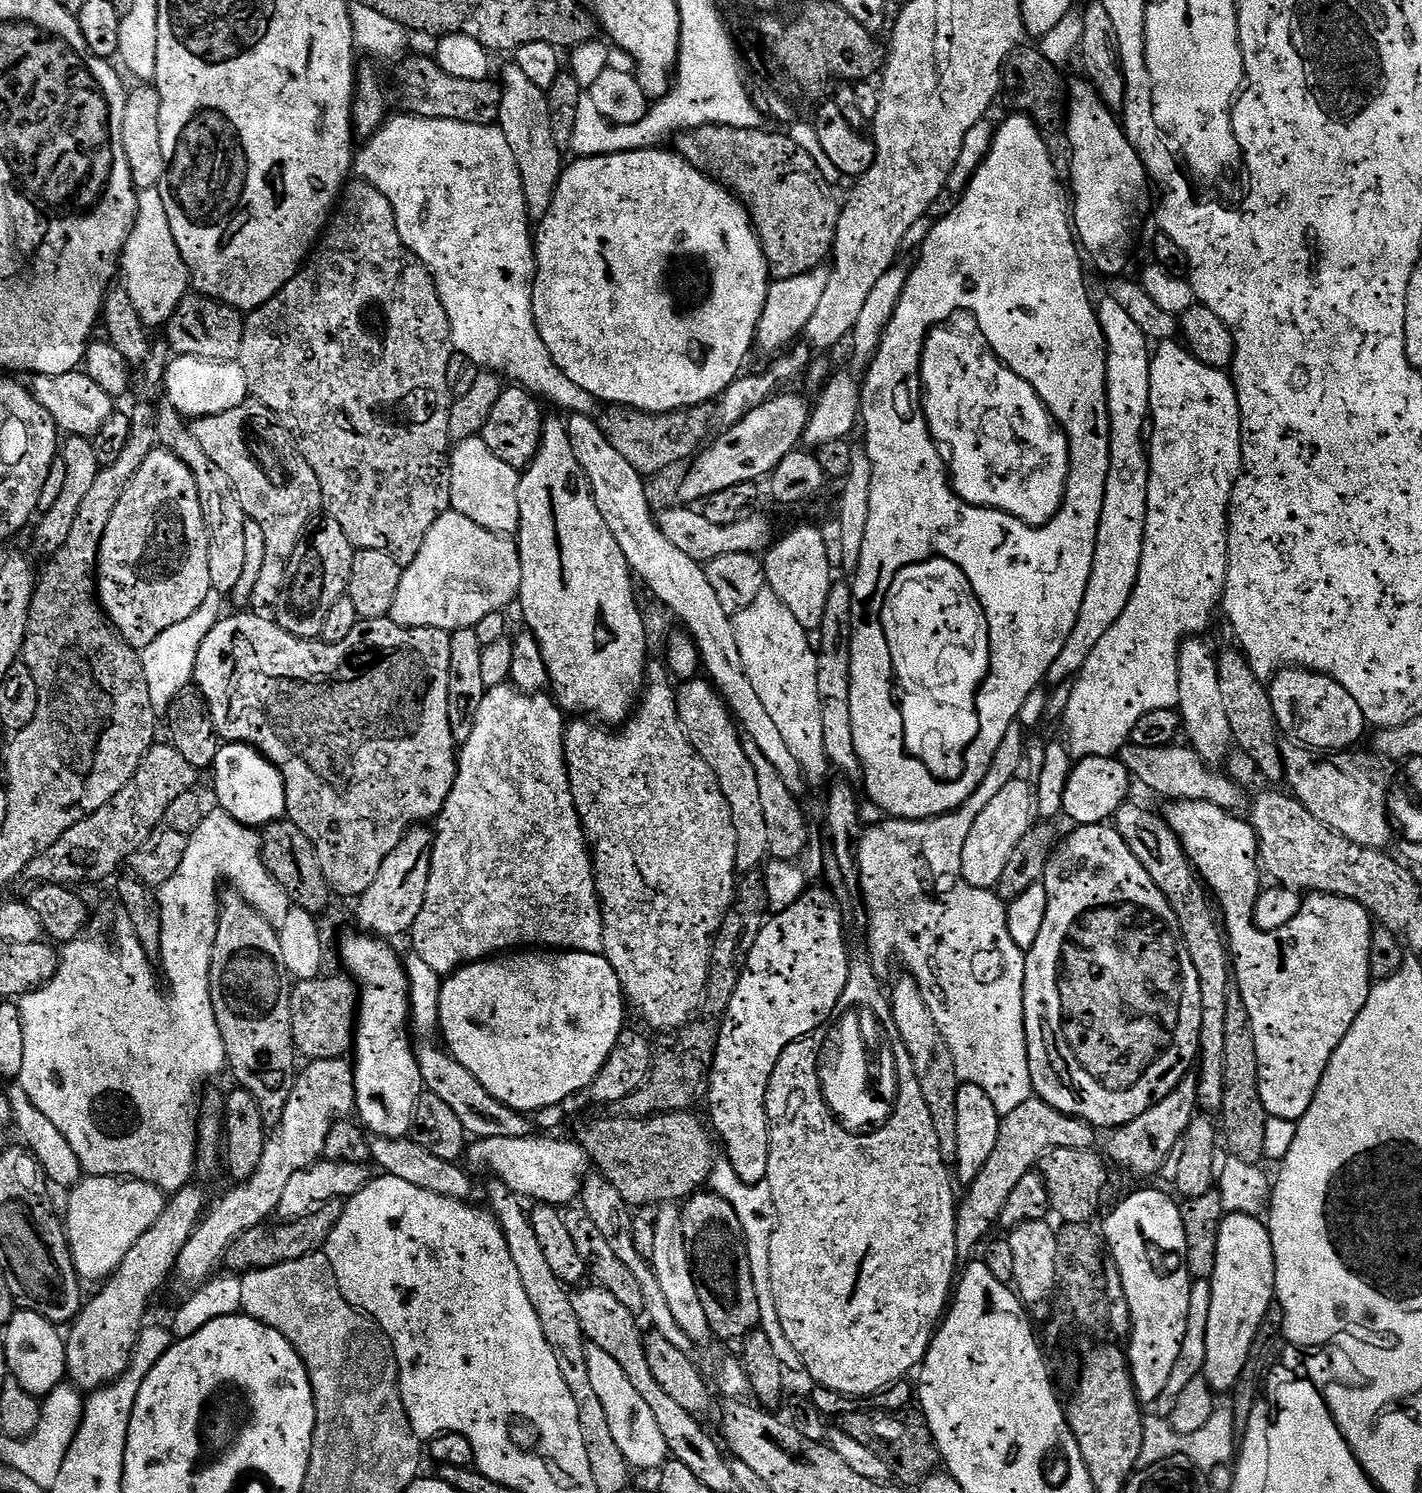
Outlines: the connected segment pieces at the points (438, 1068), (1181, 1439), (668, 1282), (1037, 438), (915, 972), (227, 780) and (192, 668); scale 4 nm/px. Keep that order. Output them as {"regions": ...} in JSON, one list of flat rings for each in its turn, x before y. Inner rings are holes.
{"regions":[[[443,1047,440,1048,424,1048,416,1052,416,1061,424,1079,424,1087,427,1091,438,1094,438,1098,442,1098,442,1102,446,1102,446,1106,454,1110,458,1122,462,1122,469,1137,485,1140,522,1138,529,1135,529,1117,525,1113,516,1112,510,1106,498,1102,498,1098,490,1095,486,1086,482,1086,482,1082,478,1082,478,1078,474,1078,474,1074,470,1074,466,1066,459,1064]],[[1218,1406,1214,1414,1210,1414,1210,1422,1197,1430,1195,1434,1179,1436,1167,1419,1155,1414,1144,1417,1144,1429,1142,1430,1142,1448,1136,1462,1137,1469,1154,1466,1154,1462,1162,1462,1171,1456,1185,1456,1194,1462,1204,1473,1211,1473,1211,1468,1220,1468,1223,1464,1231,1465,1238,1452,1238,1433,1234,1426,1234,1414,1231,1407]],[[675,1203,657,1207,654,1219,654,1254,650,1261,654,1278,658,1278,658,1286,670,1306,670,1314,674,1314,674,1322,682,1326,682,1332,692,1339,693,1345,700,1346,703,1340,713,1339,712,1327,706,1318,706,1309,698,1299,698,1286,694,1282,690,1254,686,1254,686,1238,682,1235,680,1208]],[[957,314,951,316,949,320,936,325,924,340,924,353,920,359,920,387,922,389,922,399,924,401,924,417,928,423,928,429,932,432,932,439,946,450,946,464,950,469,950,483,957,496,963,498,967,504,973,504,979,508,993,508,999,512,1010,514,1018,518,1023,524,1029,524,1032,528,1041,528,1043,524,1049,524,1058,514,1058,510,1064,501,1064,491,1068,485,1068,467,1070,466,1070,450,1068,449,1068,435,1063,428,1052,419,1048,413,1048,407,1042,402,1042,398,1014,370,1007,368,1000,359,996,357,996,352,986,342,986,334,980,332,980,327,975,316,971,314]],[[1018,720,1006,730,1006,737,1002,745,998,746,994,760,990,764,990,770,979,784,979,788,967,799,960,810,948,812,945,816,935,816,929,820,897,820,884,818,881,824,873,828,865,827,860,837,860,892,864,894,864,904,868,907,868,945,866,951,875,967,883,970,892,959,897,956,905,964,907,975,913,976,918,982,918,990,922,992,922,998,926,1006,930,1006,930,1014,934,1014,934,1022,938,1022,938,1030,942,1030,942,1038,946,1038,946,1046,950,1046,950,1054,954,1054,954,1066,960,1081,974,1086,982,1086,994,1102,994,1110,1003,1118,1010,1114,1010,1110,1018,1110,1022,1102,1033,1099,1032,1079,1030,1078,1030,1066,1028,1065,1028,1047,1026,1046,1026,1030,1024,1029,1024,957,1025,952,1014,942,1014,938,1008,929,1008,909,1002,906,1002,901,995,891,975,889,969,882,963,880,962,853,968,835,976,823,978,815,988,807,995,795,1005,787,1008,782,1017,779,1020,766,1024,760,1024,735,1026,729],[968,812,964,820,964,814]],[[228,742,221,745,212,767,214,790,219,809,230,814,237,824,251,828,263,828,287,813,285,806,285,783,281,772,256,748,248,744]],[[212,591,206,594,206,602,190,614,182,622,174,622,170,630,162,630,150,646,146,646,140,652,142,670,146,674,146,686,150,690,150,706,154,706,157,714,167,713,170,702,178,695,178,690,189,687,193,683,196,674,196,663,198,662,198,649,202,642,206,642,206,634,214,630,214,626,222,619,220,612,221,593]]]}

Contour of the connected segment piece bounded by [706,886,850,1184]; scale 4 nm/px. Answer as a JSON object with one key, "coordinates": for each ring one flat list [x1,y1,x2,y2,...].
{"coordinates":[[813,887,811,890,805,891,799,900,794,902,794,906,790,906,786,910,775,913,760,929,758,934,758,942,754,942,754,950,750,950,750,958,744,967,744,973,740,975,738,986,734,990,734,998,730,998,730,1006,724,1015,724,1023,720,1026,720,1037,718,1038,718,1050,714,1054,714,1062,712,1063,712,1075,708,1077,708,1095,706,1097,706,1105,708,1104,708,1112,712,1115,710,1119,710,1128,718,1137,719,1143,722,1145,723,1155,730,1162,730,1166,734,1166,738,1178,742,1178,742,1182,747,1184,763,1184,768,1178,768,1163,770,1162,770,1150,768,1149,768,1111,766,1110,766,1090,770,1078,774,1074,774,1066,778,1062,778,1058,782,1058,782,1054,786,1050,786,1046,790,1046,795,1040,801,1040,804,1036,811,1036,820,1028,834,1013,841,1007,840,999,846,990,846,982,848,981,848,966,850,963,850,951,844,945,844,916,840,913,837,897,833,895,827,887]]}

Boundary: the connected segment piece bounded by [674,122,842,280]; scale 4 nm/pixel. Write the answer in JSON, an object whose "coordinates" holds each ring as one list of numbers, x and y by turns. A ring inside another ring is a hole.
{"coordinates":[[713,122,702,126,701,128,691,128,685,132,679,133,675,137,674,151,676,155,683,158,687,164,694,166,699,172,706,173,711,180,721,184,728,189,737,200,743,204,748,217,752,219,752,226,756,230,756,237,760,239,760,245,764,251,764,257,768,263,768,271,777,280,789,280,798,274,806,274,811,268,821,267,833,255,834,245,836,243,836,227,838,226,838,218,840,217,840,210,842,207,841,201,836,201,833,185,829,184,828,179,820,173,818,166,814,162,814,158,810,158,810,154,806,154,806,150,802,150,802,146,798,146,798,142,792,140,791,135,780,132,764,132,763,127,758,128,735,128,735,126,722,126,719,122]]}

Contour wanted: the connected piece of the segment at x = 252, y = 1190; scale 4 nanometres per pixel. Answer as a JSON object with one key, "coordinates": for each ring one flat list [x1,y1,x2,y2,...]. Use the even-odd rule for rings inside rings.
{"coordinates":[[347,1059,338,1060,314,1060,305,1063,299,1069,296,1083,292,1086,292,1093,286,1102,286,1110,282,1110,280,1123,271,1129,266,1150,262,1150,262,1162,258,1162,258,1168,250,1179,237,1183,216,1205,207,1209,206,1215,196,1225,190,1234,186,1246,182,1246,182,1254,178,1254,176,1266,172,1269,170,1277,170,1288,187,1298,197,1292,207,1280,212,1279,214,1269,219,1260,227,1255,228,1247,242,1233,251,1228,257,1228,259,1224,265,1223,269,1218,276,1216,276,1208,282,1202,282,1190,286,1190,286,1182,298,1174,298,1170,304,1170,316,1163,324,1154,326,1134,330,1134,333,1124,343,1121,353,1115,356,1107,356,1073,353,1065]]}

